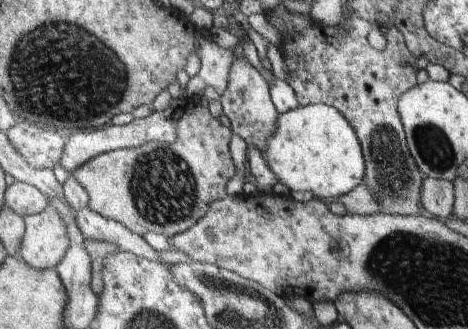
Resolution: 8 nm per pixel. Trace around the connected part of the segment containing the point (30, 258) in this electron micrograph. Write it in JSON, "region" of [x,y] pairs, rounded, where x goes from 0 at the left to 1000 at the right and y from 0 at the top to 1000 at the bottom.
{"region":[[[109,620],[92,647],[58,653],[53,720],[38,778],[75,818],[122,815],[152,733],[135,657]]]}

